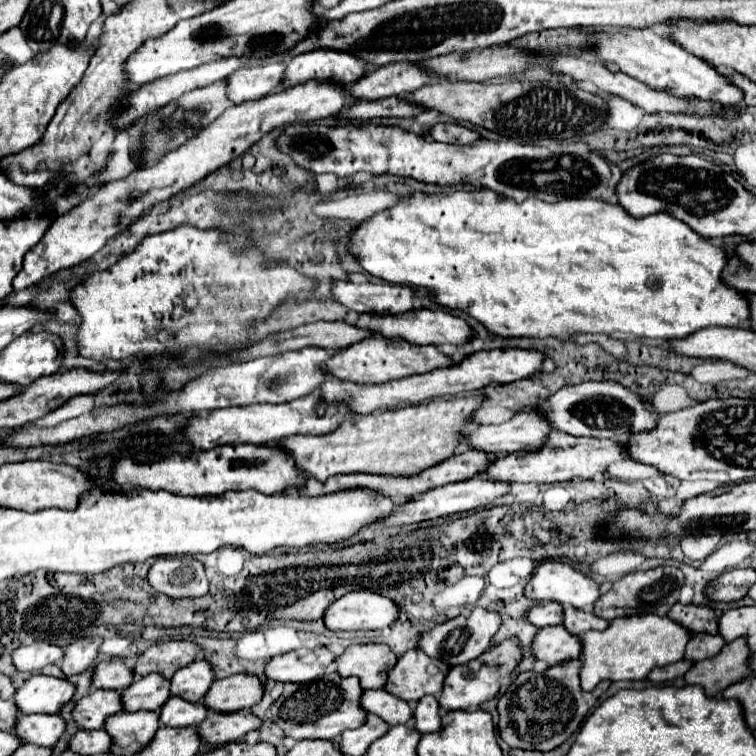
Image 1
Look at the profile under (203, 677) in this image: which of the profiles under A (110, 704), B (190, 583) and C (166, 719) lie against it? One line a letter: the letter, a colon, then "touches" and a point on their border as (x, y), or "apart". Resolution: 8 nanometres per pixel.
A: apart
B: apart
C: touches (186, 700)

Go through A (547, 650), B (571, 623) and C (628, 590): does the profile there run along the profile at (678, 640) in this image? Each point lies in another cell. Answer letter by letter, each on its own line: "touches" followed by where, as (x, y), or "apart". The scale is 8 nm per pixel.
A: touches (580, 646)
B: touches (594, 629)
C: touches (639, 614)

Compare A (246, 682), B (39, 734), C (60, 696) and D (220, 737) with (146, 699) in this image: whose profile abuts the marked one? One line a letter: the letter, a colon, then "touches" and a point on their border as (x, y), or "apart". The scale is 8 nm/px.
A: apart
B: apart
C: apart
D: apart

